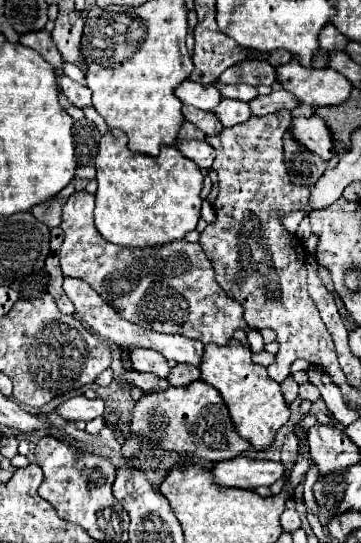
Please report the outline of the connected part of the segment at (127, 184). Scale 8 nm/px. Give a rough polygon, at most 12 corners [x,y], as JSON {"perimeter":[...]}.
{"perimeter":[[107,130],[95,228],[119,246],[185,238],[201,170],[175,146],[135,154]]}

